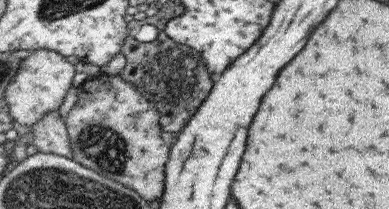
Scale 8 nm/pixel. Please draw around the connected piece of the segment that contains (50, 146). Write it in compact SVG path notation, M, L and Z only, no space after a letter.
M57 111L47 114L34 125L30 125L30 132L33 134L30 144L36 146L36 151L72 157L65 123L60 119Z

